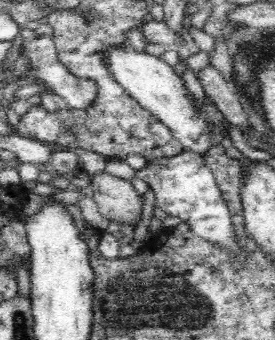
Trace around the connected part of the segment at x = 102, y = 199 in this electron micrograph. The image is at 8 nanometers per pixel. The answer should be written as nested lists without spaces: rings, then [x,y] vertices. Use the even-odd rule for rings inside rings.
[[[104,172],[95,175],[92,184],[96,206],[110,222],[127,222],[132,225],[139,220],[142,197],[130,180]]]

